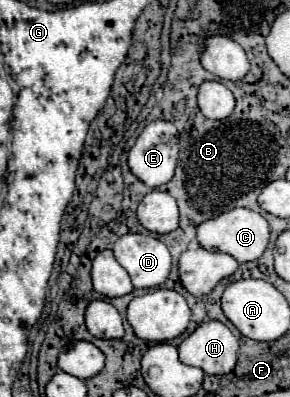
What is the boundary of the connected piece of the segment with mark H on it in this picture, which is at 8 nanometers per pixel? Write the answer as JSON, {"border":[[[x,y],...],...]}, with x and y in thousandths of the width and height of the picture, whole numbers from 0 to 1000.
{"border":[[[717,806],[697,811],[621,872],[621,907],[648,922],[683,922],[697,927],[710,942],[738,947],[738,942],[786,942],[807,932],[814,922],[814,902],[821,902],[821,851],[793,836],[786,821],[772,821],[752,806]]]}

